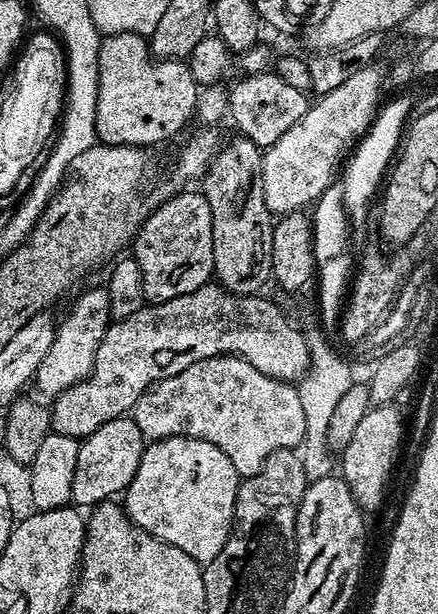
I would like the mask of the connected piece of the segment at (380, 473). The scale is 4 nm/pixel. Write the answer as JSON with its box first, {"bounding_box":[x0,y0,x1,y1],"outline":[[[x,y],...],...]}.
{"bounding_box":[339,403,407,511],"outline":[[[393,403],[373,405],[367,415],[363,415],[351,443],[347,443],[347,447],[340,450],[339,475],[347,483],[351,495],[362,511],[379,508],[385,497],[385,488],[389,485],[389,476],[393,473],[393,464],[396,463],[397,452],[401,449],[401,436],[407,433],[407,421],[401,415],[402,410]]]}

